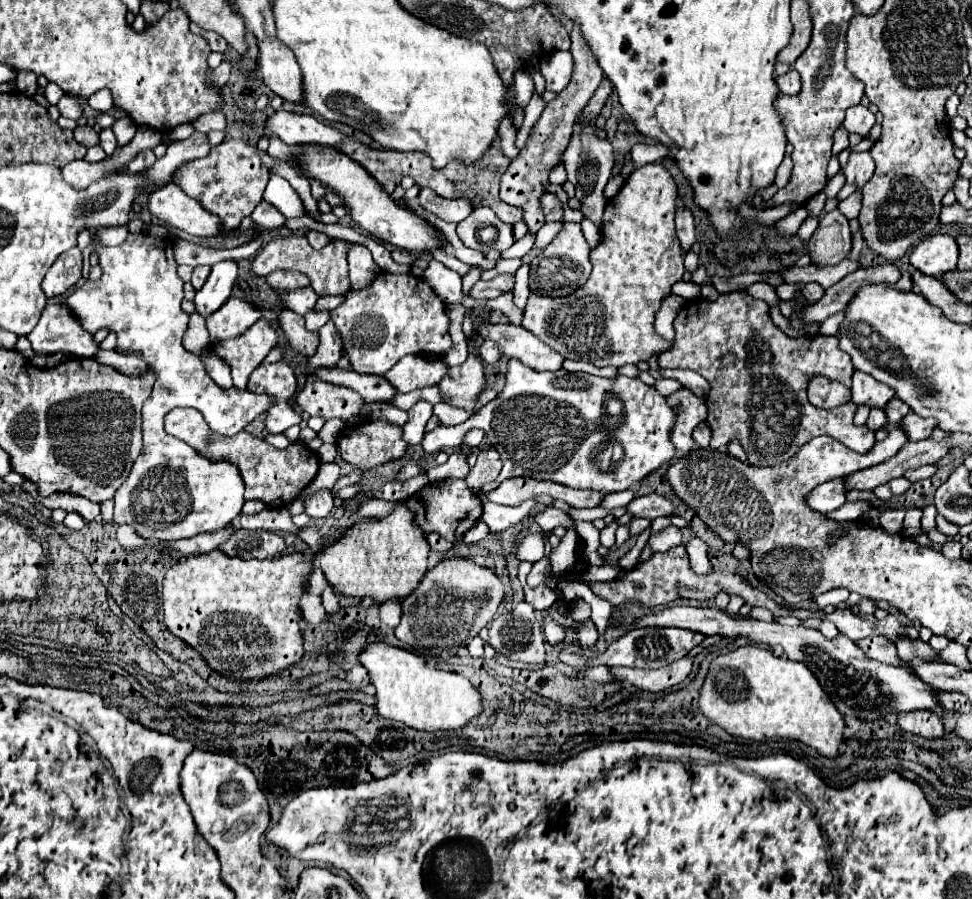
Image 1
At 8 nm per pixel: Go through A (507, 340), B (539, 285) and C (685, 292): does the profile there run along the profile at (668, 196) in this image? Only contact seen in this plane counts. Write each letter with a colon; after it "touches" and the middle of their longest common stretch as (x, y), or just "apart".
A: touches (543, 341)
B: touches (575, 289)
C: touches (674, 284)

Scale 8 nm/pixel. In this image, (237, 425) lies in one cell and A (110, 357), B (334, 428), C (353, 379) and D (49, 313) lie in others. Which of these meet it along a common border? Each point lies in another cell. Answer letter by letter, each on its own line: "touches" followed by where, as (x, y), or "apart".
A: touches (134, 352)
B: apart
C: apart
D: touches (77, 319)

